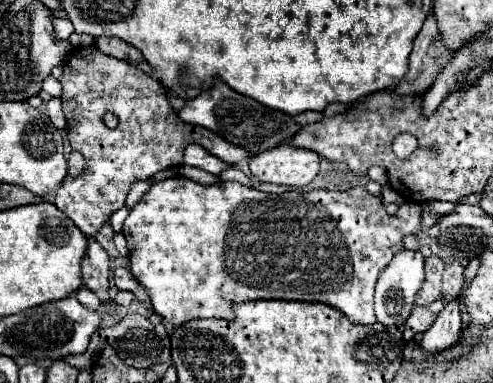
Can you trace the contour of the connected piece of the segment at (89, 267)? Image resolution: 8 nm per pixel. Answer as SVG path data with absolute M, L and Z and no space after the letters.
M90 239L88 243L88 253L86 253L86 259L82 261L82 277L84 277L84 285L100 297L102 309L118 309L116 303L108 301L110 263L108 263L106 251L100 247L96 239Z

